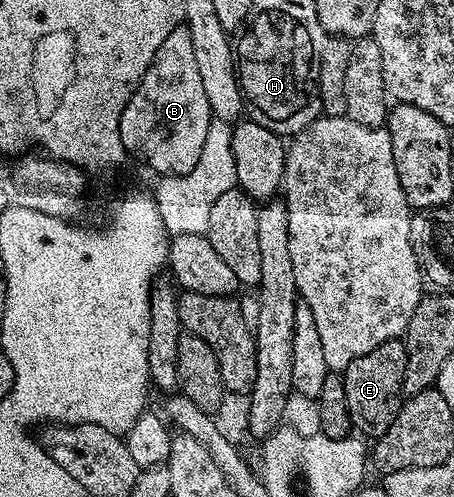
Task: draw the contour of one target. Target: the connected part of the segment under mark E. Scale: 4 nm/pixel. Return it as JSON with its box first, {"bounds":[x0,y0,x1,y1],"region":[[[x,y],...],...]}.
{"bounds":[342,338,408,441],"region":[[[403,338],[391,339],[378,345],[378,349],[370,349],[370,353],[362,353],[362,357],[350,361],[348,368],[342,372],[350,421],[361,436],[375,441],[386,433],[386,429],[390,429],[390,425],[394,425],[394,417],[398,417],[400,412],[407,360],[408,351]]]}

